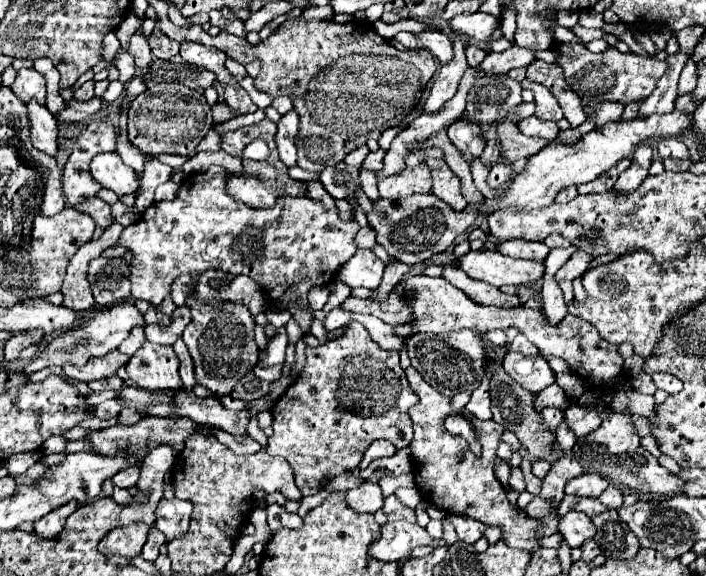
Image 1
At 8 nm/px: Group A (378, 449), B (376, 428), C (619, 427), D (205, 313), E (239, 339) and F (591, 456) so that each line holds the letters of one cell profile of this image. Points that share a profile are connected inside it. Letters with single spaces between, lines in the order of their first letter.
A
B
C F
D E

